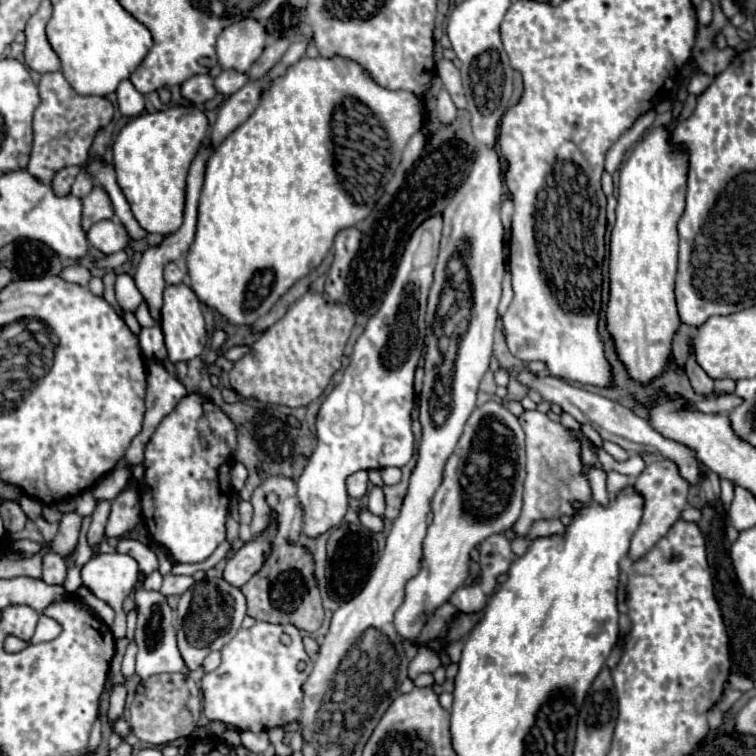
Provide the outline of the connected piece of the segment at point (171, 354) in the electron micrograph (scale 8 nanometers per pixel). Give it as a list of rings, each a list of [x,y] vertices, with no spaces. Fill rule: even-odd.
[[[175,284],[175,286],[165,288],[161,320],[163,320],[163,334],[165,334],[165,344],[167,344],[167,360],[171,364],[193,360],[203,352],[205,342],[207,342],[207,332],[205,332],[201,302],[187,284]]]

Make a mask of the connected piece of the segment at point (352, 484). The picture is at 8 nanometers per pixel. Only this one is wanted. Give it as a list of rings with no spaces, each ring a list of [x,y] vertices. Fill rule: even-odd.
[[[355,472],[347,478],[347,494],[353,500],[361,500],[367,494],[367,486],[369,486],[367,472]]]

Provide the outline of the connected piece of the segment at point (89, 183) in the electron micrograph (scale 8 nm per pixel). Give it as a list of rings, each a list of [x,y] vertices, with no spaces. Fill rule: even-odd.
[[[79,172],[77,178],[75,178],[75,182],[73,182],[71,194],[77,196],[77,198],[85,198],[85,194],[89,194],[91,188],[93,188],[93,180],[85,172]]]

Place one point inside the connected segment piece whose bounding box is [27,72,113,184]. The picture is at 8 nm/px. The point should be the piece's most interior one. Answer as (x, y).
(65, 124)

